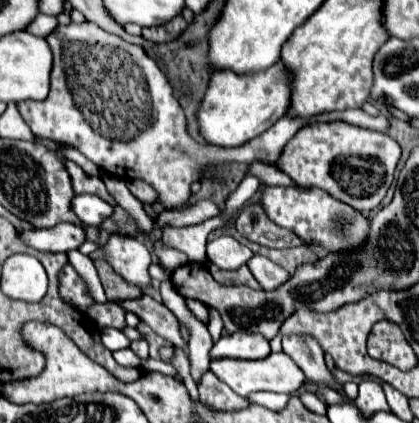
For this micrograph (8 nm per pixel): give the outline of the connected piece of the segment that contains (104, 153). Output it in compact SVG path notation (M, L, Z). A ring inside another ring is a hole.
M71 22L69 26L59 26L53 34L47 36L47 42L55 58L51 70L51 92L41 102L17 102L17 110L25 124L35 136L49 138L53 142L79 150L111 176L149 182L159 192L161 204L167 208L189 200L191 184L199 180L201 168L229 162L261 162L275 166L277 158L281 156L281 148L285 148L289 138L293 138L293 134L307 124L343 120L379 132L385 132L389 126L385 116L369 116L359 108L311 118L285 114L267 132L241 148L207 146L191 140L187 134L187 120L177 98L173 96L173 88L143 48L123 42L93 22Z

